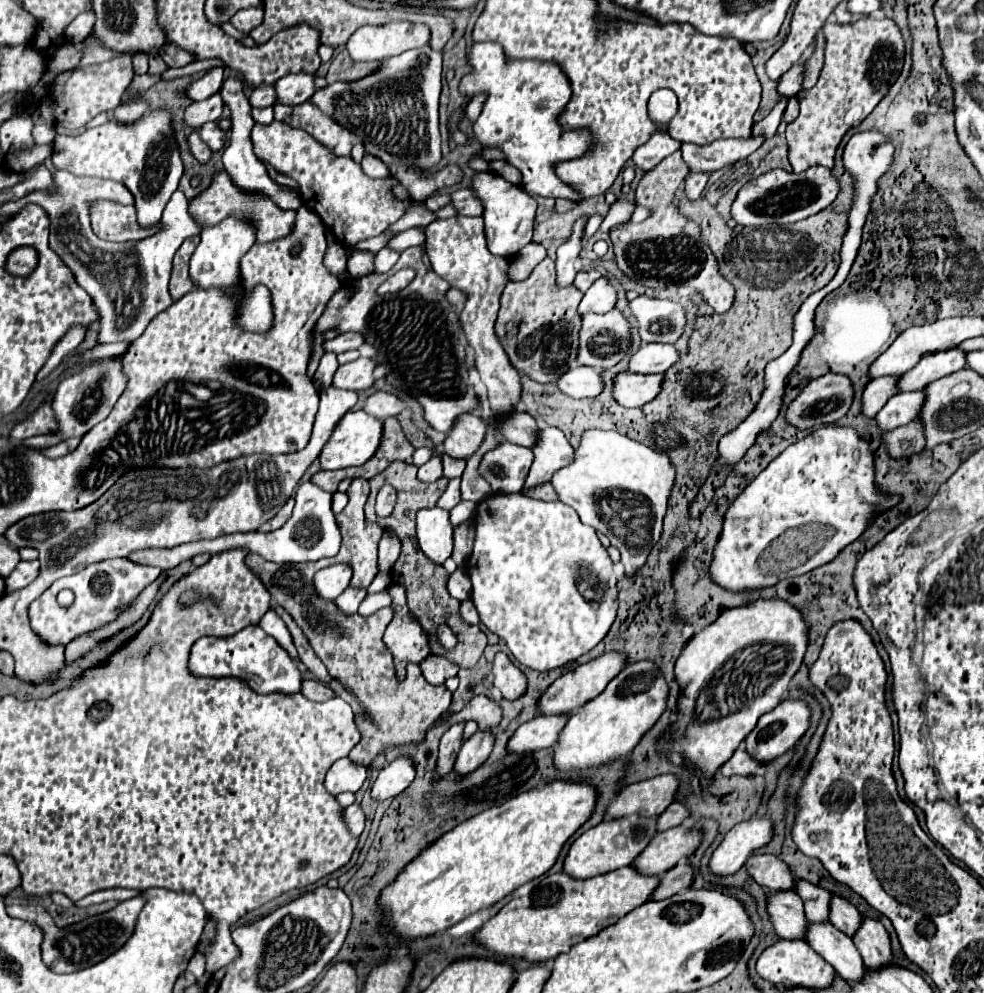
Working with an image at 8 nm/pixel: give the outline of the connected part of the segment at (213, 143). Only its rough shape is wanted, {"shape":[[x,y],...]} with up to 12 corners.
{"shape":[[206,123],[198,129],[212,151],[224,147],[226,135],[216,123]]}

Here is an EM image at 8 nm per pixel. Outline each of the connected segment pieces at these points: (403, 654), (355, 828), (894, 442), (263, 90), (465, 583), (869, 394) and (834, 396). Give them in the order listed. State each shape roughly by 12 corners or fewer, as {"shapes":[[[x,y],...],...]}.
{"shapes":[[[390,583],[394,619],[384,643],[394,655],[396,677],[420,663],[430,647],[406,607],[400,583]],[[350,805],[342,813],[348,831],[360,837],[364,813],[360,805]],[[912,421],[882,443],[892,459],[904,459],[924,449],[920,421]],[[260,85],[250,95],[254,109],[276,103],[274,85]],[[456,569],[448,579],[448,591],[454,599],[470,597],[472,583],[464,569]],[[896,377],[872,379],[864,387],[860,413],[872,419],[896,395]],[[848,377],[808,381],[786,407],[800,431],[830,425],[852,403]]]}

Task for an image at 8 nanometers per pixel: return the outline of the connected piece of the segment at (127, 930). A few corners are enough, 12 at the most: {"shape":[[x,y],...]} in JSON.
{"shape":[[144,897],[56,927],[40,905],[10,905],[42,929],[42,961],[54,973],[80,971],[132,935]]}

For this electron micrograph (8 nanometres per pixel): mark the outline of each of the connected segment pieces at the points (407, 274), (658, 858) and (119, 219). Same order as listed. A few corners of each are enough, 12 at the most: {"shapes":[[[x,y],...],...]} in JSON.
{"shapes":[[[402,269],[378,287],[378,293],[396,293],[404,289],[414,273]],[[684,825],[656,833],[634,859],[642,875],[660,875],[700,845]],[[98,201],[92,229],[100,239],[132,241],[156,233],[136,225],[132,205]]]}

